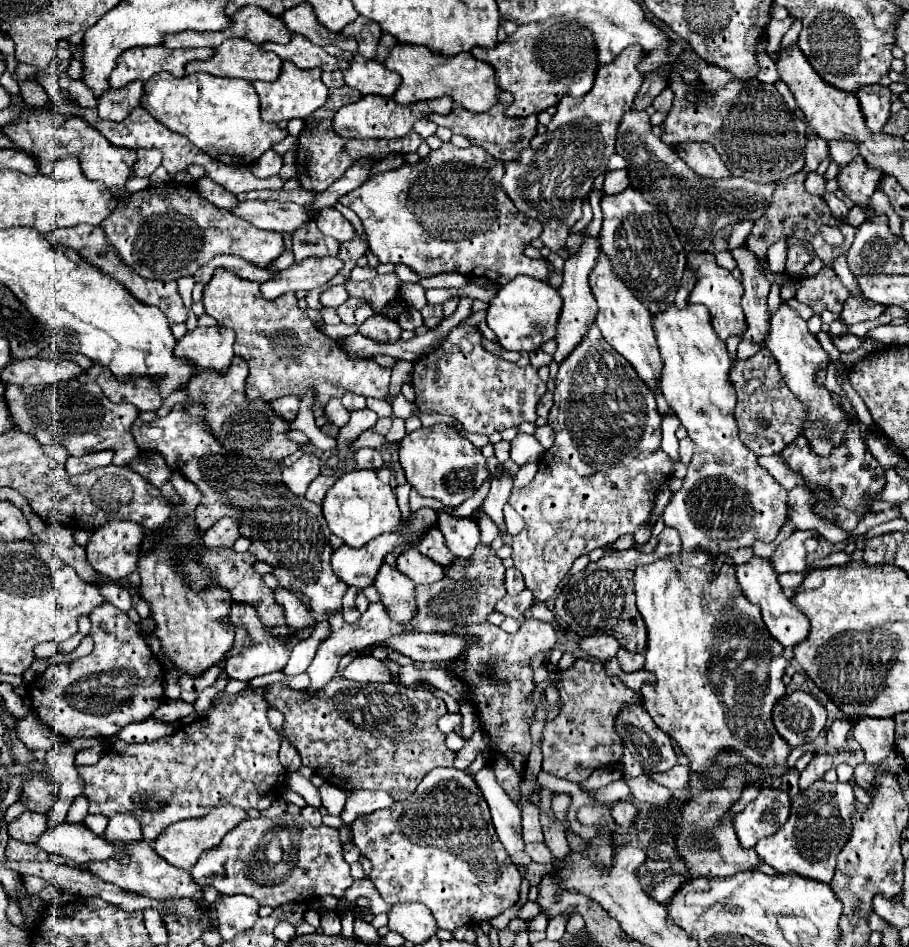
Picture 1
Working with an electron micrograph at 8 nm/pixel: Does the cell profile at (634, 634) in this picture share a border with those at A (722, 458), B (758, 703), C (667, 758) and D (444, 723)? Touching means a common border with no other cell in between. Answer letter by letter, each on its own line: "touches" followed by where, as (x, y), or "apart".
A: touches (678, 534)
B: touches (635, 596)
C: apart
D: apart

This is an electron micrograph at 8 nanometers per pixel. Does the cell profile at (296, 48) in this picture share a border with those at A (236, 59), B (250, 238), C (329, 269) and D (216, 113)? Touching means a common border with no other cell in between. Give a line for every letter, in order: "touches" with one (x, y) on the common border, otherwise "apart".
A: touches (271, 51)
B: apart
C: apart
D: apart

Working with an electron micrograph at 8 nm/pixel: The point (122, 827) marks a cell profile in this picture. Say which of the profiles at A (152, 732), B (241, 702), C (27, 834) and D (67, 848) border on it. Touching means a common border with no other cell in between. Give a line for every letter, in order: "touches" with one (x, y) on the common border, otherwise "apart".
A: apart
B: touches (134, 818)
C: apart
D: touches (107, 840)

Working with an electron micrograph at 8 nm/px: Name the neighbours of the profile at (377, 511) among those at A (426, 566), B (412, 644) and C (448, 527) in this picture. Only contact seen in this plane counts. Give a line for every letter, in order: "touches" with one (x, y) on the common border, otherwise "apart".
A: apart
B: apart
C: apart

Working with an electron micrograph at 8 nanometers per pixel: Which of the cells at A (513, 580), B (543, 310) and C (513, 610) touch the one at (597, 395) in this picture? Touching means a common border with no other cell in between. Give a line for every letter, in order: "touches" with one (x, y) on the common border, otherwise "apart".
A: touches (521, 573)
B: apart
C: touches (530, 590)

